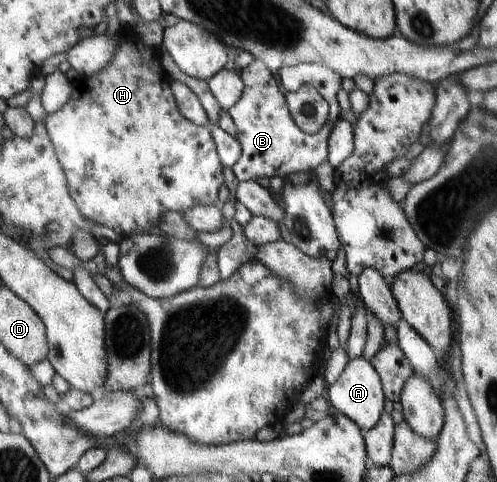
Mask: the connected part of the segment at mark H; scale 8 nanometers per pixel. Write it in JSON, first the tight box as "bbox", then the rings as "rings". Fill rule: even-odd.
{"bbox":[43,26,224,237],"rings":[[[129,26],[118,37],[114,55],[106,67],[93,76],[78,77],[72,83],[70,99],[62,109],[47,114],[43,124],[79,212],[93,223],[128,237],[130,233],[149,232],[166,212],[183,215],[198,204],[219,205],[218,192],[224,184],[224,175],[208,127],[188,121],[179,112],[162,69],[159,50],[144,44]]]}

